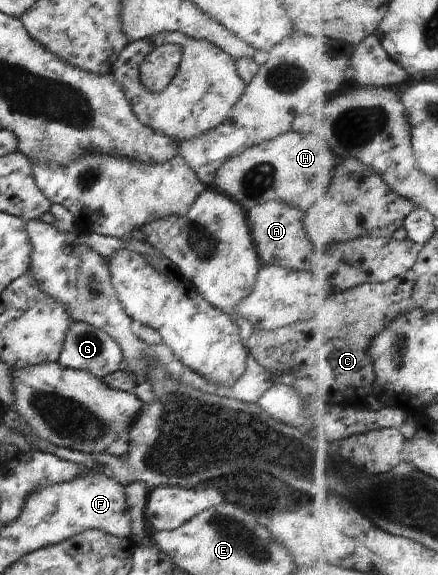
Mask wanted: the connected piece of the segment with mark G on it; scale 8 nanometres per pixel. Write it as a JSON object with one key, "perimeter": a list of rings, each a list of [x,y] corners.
{"perimeter":[[[74,321],[69,324],[69,330],[66,332],[66,339],[58,358],[58,363],[63,368],[85,371],[97,379],[102,379],[108,374],[119,371],[119,364],[122,360],[123,353],[120,344],[117,344],[117,341],[104,330],[91,326],[91,323]]]}

